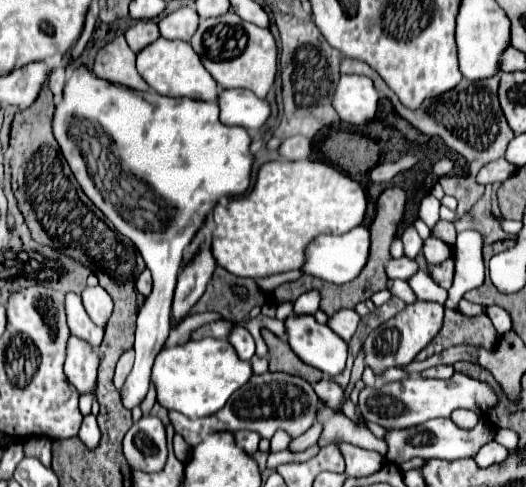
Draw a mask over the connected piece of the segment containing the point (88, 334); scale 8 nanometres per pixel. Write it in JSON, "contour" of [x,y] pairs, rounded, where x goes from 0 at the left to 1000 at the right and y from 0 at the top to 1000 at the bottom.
{"contour":[[[137,600],[125,604],[125,649],[129,649],[129,669],[144,694],[156,694],[175,715],[190,710],[198,694],[198,678],[186,678],[186,669],[171,661],[148,604],[137,604]]]}

